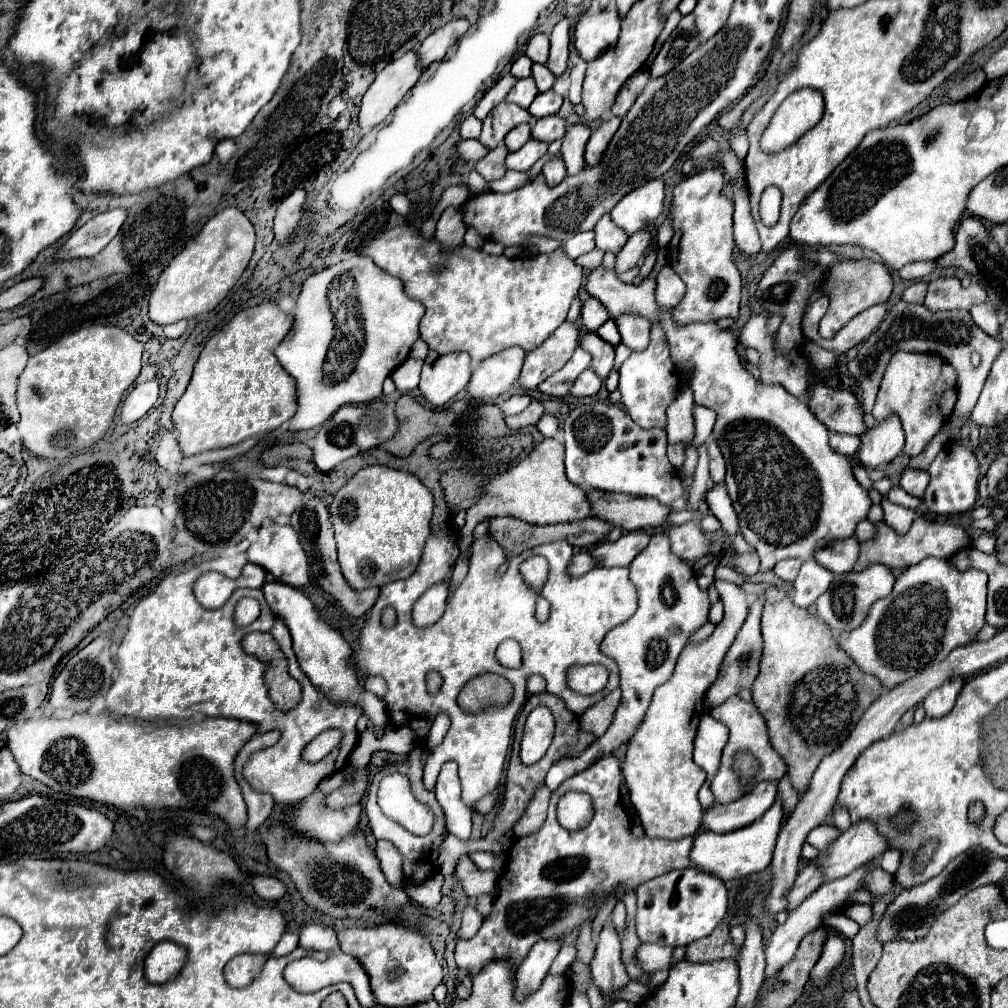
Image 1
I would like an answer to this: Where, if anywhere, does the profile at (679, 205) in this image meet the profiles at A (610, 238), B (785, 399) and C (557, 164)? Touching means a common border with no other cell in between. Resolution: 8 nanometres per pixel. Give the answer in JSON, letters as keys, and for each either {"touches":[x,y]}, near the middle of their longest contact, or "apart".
{"A":"apart","B":{"touches":[688,323]},"C":"apart"}

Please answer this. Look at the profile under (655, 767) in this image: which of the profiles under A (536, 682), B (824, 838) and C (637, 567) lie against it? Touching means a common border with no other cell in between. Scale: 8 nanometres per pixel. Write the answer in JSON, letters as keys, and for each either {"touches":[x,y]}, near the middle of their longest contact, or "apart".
{"A":"apart","B":"apart","C":{"touches":[654,692]}}

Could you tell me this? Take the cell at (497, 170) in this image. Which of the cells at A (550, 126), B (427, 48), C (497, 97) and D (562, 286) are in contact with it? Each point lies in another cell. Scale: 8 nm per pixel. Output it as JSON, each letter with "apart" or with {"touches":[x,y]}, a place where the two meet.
{"A":"apart","B":"apart","C":"apart","D":"apart"}

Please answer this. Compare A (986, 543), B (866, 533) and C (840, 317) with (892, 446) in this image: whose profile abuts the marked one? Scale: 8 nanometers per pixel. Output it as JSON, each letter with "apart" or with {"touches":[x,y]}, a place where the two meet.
{"A":"apart","B":"apart","C":"apart"}

